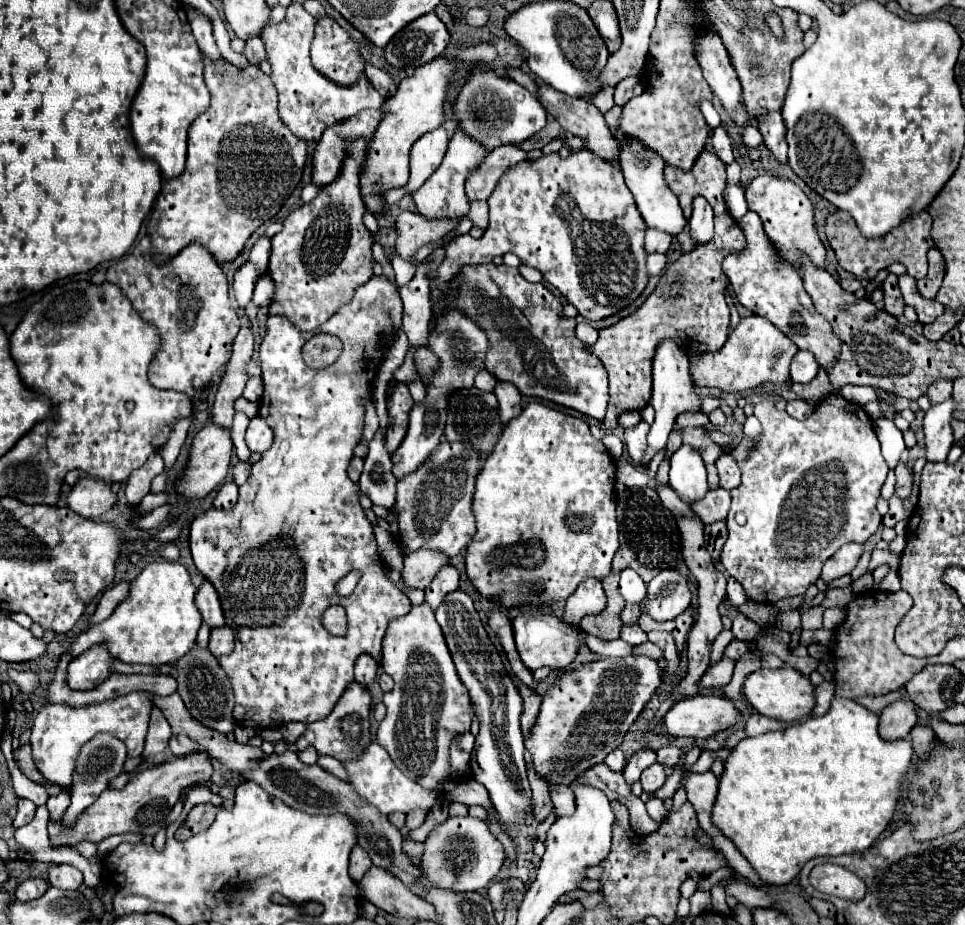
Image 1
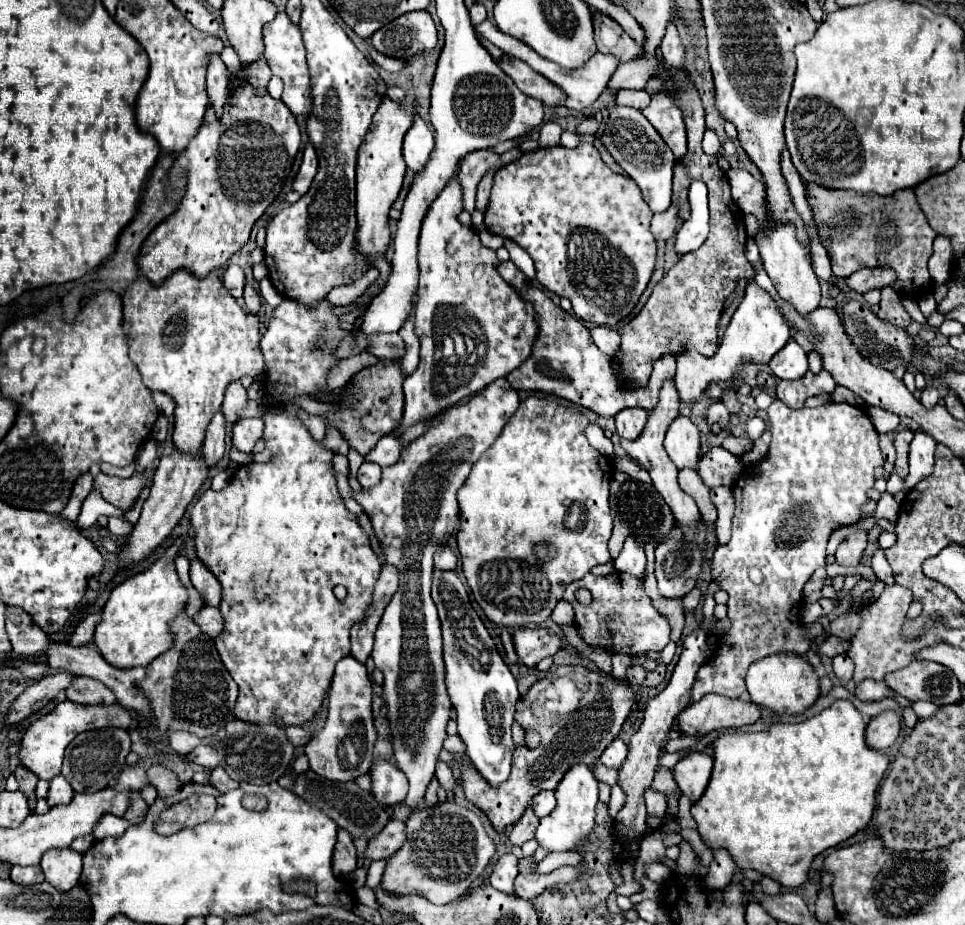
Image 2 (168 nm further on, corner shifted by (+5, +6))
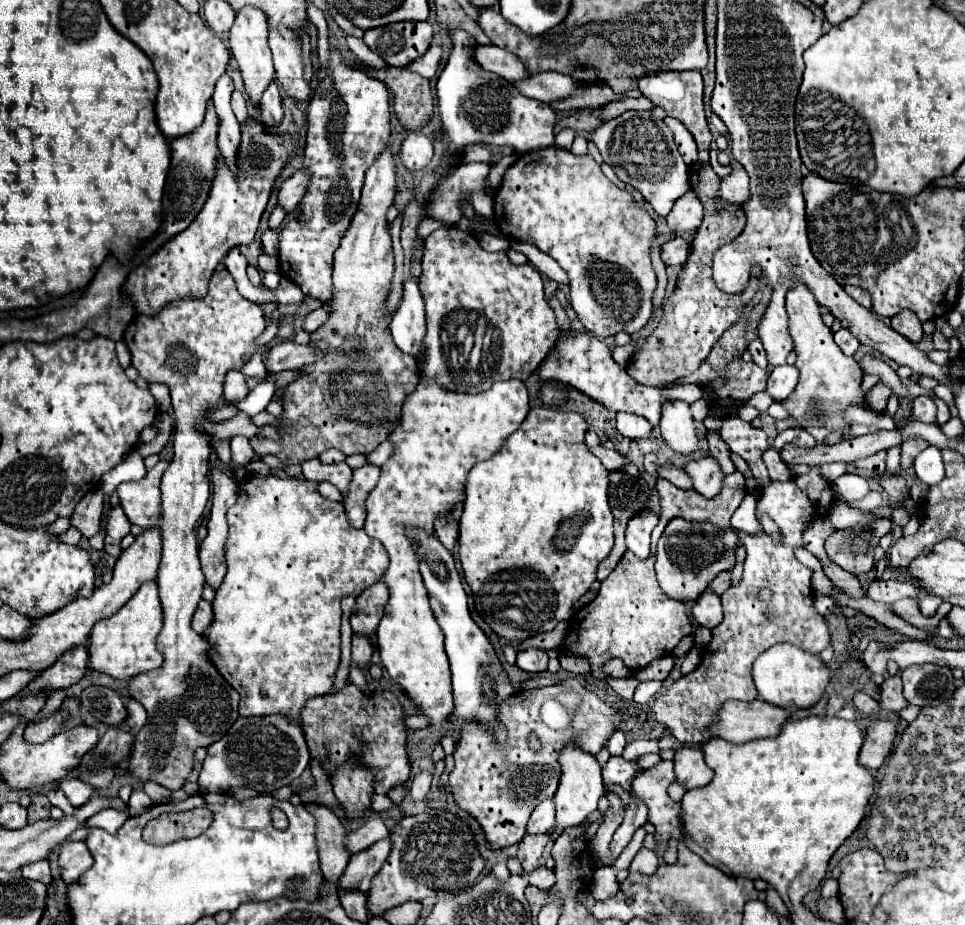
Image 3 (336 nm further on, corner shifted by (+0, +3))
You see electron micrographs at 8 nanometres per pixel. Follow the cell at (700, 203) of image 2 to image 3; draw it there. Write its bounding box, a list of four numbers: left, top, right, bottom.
[662,238,690,266]

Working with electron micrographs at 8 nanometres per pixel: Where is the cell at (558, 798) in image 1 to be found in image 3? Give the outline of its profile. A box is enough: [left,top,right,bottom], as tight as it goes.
[528,800,554,834]

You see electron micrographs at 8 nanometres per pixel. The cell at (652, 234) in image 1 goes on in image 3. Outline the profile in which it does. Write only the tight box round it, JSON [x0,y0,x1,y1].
[666,192,704,232]

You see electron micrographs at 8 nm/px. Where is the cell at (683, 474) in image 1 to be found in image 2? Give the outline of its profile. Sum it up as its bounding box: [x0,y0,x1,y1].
[665,415,699,471]

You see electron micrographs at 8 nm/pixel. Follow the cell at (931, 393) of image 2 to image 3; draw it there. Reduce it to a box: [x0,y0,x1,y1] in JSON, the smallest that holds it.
[908,396,936,424]

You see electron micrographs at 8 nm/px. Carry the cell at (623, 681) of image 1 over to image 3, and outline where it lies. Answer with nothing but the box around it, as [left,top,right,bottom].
[448,679,622,850]

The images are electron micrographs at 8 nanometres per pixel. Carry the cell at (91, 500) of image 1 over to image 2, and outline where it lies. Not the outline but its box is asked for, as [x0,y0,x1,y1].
[93,473,145,509]

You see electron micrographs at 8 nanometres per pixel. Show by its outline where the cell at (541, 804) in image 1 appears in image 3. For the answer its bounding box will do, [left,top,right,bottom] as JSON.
[518,834,546,872]

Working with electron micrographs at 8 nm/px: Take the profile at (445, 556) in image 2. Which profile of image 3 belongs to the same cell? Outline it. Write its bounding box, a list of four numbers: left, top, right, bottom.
[436,514,458,550]

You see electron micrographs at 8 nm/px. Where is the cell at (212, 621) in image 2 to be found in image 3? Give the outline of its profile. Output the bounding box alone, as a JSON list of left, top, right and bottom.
[192,598,212,634]

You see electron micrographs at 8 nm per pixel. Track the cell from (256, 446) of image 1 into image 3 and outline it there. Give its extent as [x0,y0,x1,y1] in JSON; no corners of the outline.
[230,436,254,466]

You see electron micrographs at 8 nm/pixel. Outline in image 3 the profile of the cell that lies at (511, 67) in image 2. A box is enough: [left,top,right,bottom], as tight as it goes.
[474,44,528,82]

